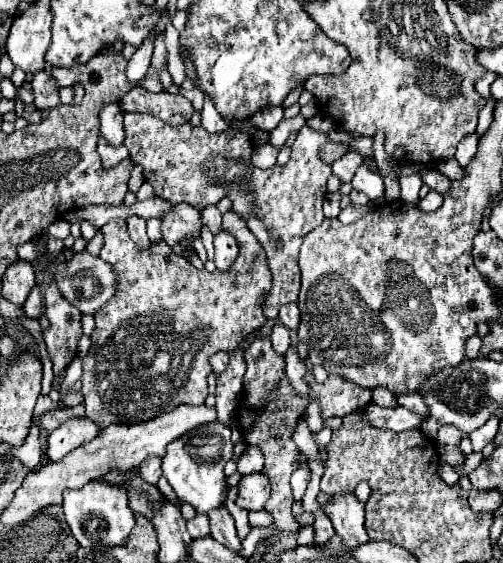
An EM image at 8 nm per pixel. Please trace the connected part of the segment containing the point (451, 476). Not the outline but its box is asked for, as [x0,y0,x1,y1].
[438,462,460,484]

